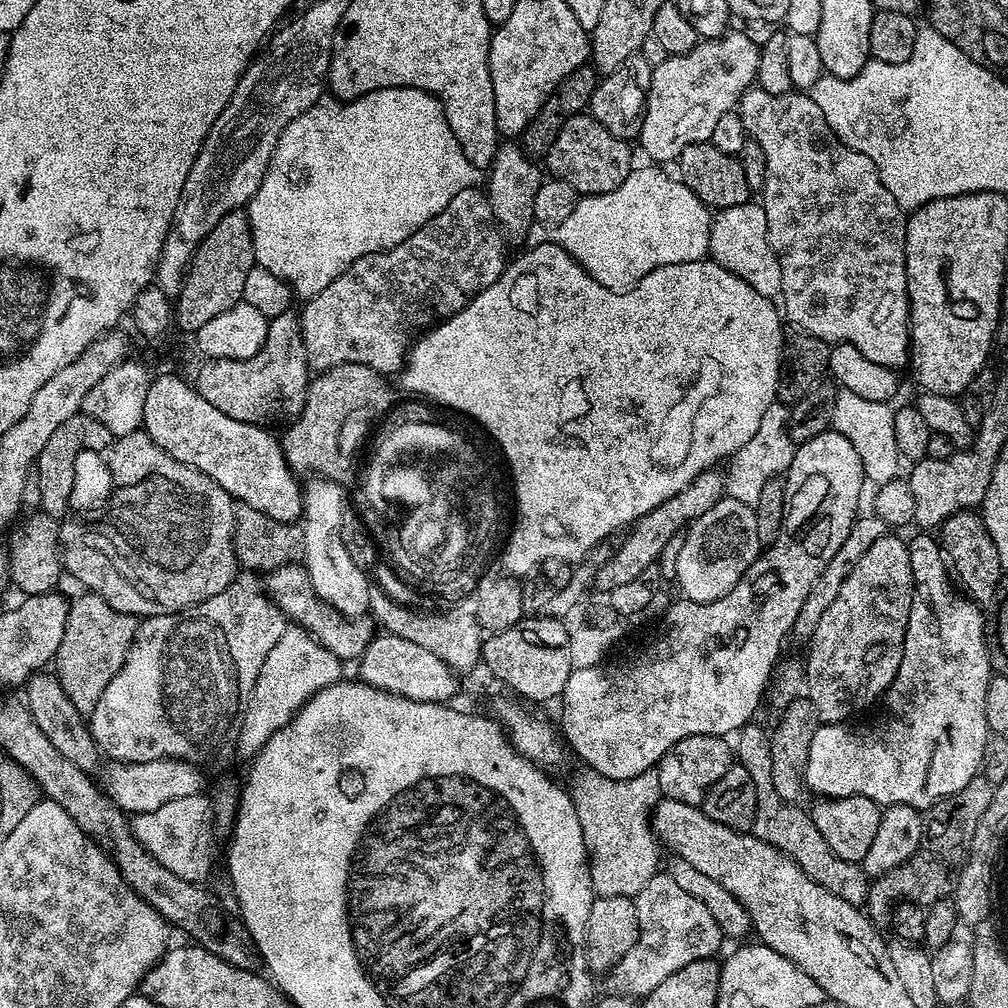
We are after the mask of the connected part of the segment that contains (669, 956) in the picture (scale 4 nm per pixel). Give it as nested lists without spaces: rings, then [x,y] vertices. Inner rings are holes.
[[[657,874],[646,882],[646,886],[634,897],[638,910],[638,938],[627,954],[607,973],[607,995],[643,998],[654,990],[654,986],[666,982],[674,970],[690,966],[695,960],[707,960],[717,955],[722,933],[714,914],[694,898],[686,894],[674,878]]]

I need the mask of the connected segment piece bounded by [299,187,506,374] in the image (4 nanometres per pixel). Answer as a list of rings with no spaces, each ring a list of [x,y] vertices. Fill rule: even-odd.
[[[479,187],[458,190],[458,194],[454,194],[454,198],[450,198],[450,202],[446,202],[444,209],[434,218],[430,218],[430,222],[426,222],[426,226],[422,226],[414,234],[410,234],[410,238],[406,238],[406,242],[393,248],[385,248],[383,252],[375,252],[369,256],[357,255],[357,260],[353,259],[347,270],[338,278],[334,278],[334,282],[330,282],[330,286],[326,286],[326,290],[322,290],[317,296],[307,297],[305,304],[308,305],[305,306],[304,312],[299,313],[299,318],[300,333],[306,346],[309,369],[315,370],[317,373],[324,373],[328,368],[342,366],[343,363],[361,363],[365,366],[372,366],[380,374],[396,371],[399,373],[405,367],[406,357],[417,337],[439,324],[441,320],[448,320],[454,314],[458,314],[479,292],[486,290],[486,286],[493,284],[503,274],[506,267],[504,244],[506,245],[505,237],[501,233],[500,225],[496,223],[487,195]],[[440,240],[452,240],[452,252],[450,249],[444,248],[444,244]]]

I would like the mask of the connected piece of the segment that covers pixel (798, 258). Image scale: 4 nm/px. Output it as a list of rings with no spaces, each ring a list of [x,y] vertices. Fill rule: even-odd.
[[[757,87],[757,88],[756,88],[756,89],[755,89],[755,92],[754,92],[754,94],[755,94],[755,95],[756,95],[756,105],[754,105],[754,106],[753,106],[753,108],[752,108],[752,112],[747,112],[747,111],[745,111],[745,112],[744,112],[744,113],[743,113],[743,117],[744,117],[744,125],[745,125],[745,126],[746,126],[746,130],[747,130],[747,131],[748,131],[748,134],[749,134],[749,137],[752,137],[752,138],[753,138],[753,139],[755,139],[755,140],[757,140],[757,141],[758,141],[758,143],[760,143],[760,144],[761,144],[761,146],[762,146],[762,150],[764,150],[764,151],[765,151],[765,156],[766,156],[766,174],[765,174],[765,182],[764,182],[764,184],[763,184],[763,187],[762,187],[762,194],[764,194],[764,196],[765,196],[765,200],[764,200],[764,199],[763,199],[763,200],[762,200],[762,204],[763,204],[763,207],[764,207],[764,210],[765,210],[765,214],[766,214],[766,215],[768,215],[768,217],[767,217],[767,218],[766,218],[766,226],[767,226],[767,227],[768,227],[768,228],[769,228],[769,229],[770,229],[770,231],[771,231],[771,236],[770,236],[770,238],[769,238],[769,244],[770,244],[770,246],[771,246],[771,247],[772,247],[772,248],[773,248],[773,250],[774,250],[774,251],[775,251],[775,252],[776,252],[776,256],[777,256],[777,258],[778,258],[778,262],[780,262],[780,263],[781,263],[781,270],[782,270],[782,282],[781,282],[781,290],[780,290],[780,293],[779,293],[779,295],[780,295],[780,296],[781,296],[781,297],[782,297],[782,299],[783,299],[783,298],[784,298],[784,308],[783,308],[783,304],[782,304],[782,312],[783,312],[783,315],[784,315],[784,316],[785,316],[785,317],[787,317],[787,319],[788,319],[788,316],[789,316],[789,318],[790,318],[790,319],[792,319],[792,320],[793,320],[793,322],[794,322],[794,323],[796,323],[796,326],[798,326],[798,328],[799,328],[799,331],[802,331],[802,332],[808,332],[808,333],[810,333],[810,334],[811,334],[811,336],[816,336],[816,337],[817,337],[817,338],[819,338],[819,340],[822,340],[822,341],[824,341],[824,343],[825,343],[825,344],[827,344],[827,345],[829,345],[829,346],[835,346],[835,344],[844,344],[844,345],[843,345],[843,346],[851,346],[851,347],[854,347],[854,348],[857,348],[857,349],[858,349],[858,350],[862,350],[862,354],[866,354],[866,358],[870,358],[870,362],[878,362],[878,363],[879,363],[879,364],[881,364],[881,365],[882,365],[882,366],[886,366],[886,367],[887,367],[887,368],[891,368],[891,369],[893,369],[893,370],[901,370],[901,369],[900,369],[900,368],[904,368],[904,369],[907,369],[907,368],[908,368],[908,367],[909,367],[909,364],[910,364],[910,313],[909,313],[909,311],[908,311],[908,293],[909,293],[909,291],[908,291],[908,275],[907,275],[907,274],[906,274],[906,238],[907,238],[907,224],[908,224],[908,221],[907,221],[907,219],[906,219],[906,212],[905,212],[905,209],[903,209],[903,208],[901,208],[901,207],[900,207],[900,204],[899,204],[899,202],[897,202],[897,201],[896,201],[896,199],[895,199],[895,198],[894,198],[894,194],[890,194],[890,190],[886,190],[886,186],[885,186],[885,185],[884,185],[884,183],[883,183],[883,182],[882,182],[882,181],[880,181],[880,175],[879,175],[879,174],[878,174],[878,170],[877,170],[877,169],[876,169],[876,167],[875,167],[875,166],[874,166],[874,162],[870,162],[870,158],[869,158],[869,157],[868,157],[868,156],[867,156],[867,155],[866,155],[866,154],[862,154],[862,153],[861,153],[861,152],[859,152],[859,151],[858,151],[858,150],[854,150],[854,149],[853,149],[853,148],[851,148],[851,147],[850,147],[850,146],[846,146],[846,145],[845,145],[845,144],[844,144],[844,143],[842,143],[842,142],[841,142],[841,141],[840,141],[840,140],[839,140],[839,139],[838,139],[838,138],[837,138],[837,137],[836,137],[836,131],[834,131],[834,129],[833,129],[833,128],[832,128],[832,127],[831,127],[831,126],[830,126],[830,125],[829,125],[829,124],[828,124],[828,123],[827,123],[827,122],[826,122],[826,118],[825,118],[825,117],[824,117],[824,115],[822,115],[822,110],[818,110],[818,102],[814,102],[814,101],[813,101],[813,100],[812,100],[812,98],[811,98],[811,95],[808,95],[808,94],[805,94],[805,93],[804,93],[804,92],[803,92],[803,91],[800,91],[800,90],[796,90],[796,91],[793,91],[793,92],[792,92],[792,93],[791,93],[791,94],[766,94],[766,90],[762,90],[762,89],[761,89],[761,88],[759,88],[759,87]]]

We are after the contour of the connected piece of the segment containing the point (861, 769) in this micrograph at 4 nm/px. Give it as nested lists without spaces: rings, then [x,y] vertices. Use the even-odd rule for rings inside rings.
[[[920,534],[913,540],[907,541],[910,562],[912,563],[912,605],[910,606],[910,618],[906,626],[906,638],[902,650],[902,666],[898,666],[898,674],[894,682],[888,687],[886,701],[888,700],[888,720],[881,724],[860,724],[857,728],[851,728],[851,723],[841,722],[839,724],[821,723],[814,734],[814,742],[810,742],[810,758],[806,762],[805,785],[812,788],[824,798],[835,798],[837,796],[865,796],[875,804],[887,806],[889,804],[905,804],[911,808],[927,810],[936,804],[944,796],[954,794],[966,786],[981,771],[983,762],[983,751],[986,748],[988,724],[986,720],[986,690],[988,680],[994,675],[992,664],[989,660],[989,641],[984,641],[984,616],[981,605],[969,598],[963,591],[958,590],[950,575],[949,565],[946,557],[937,541],[932,540],[931,535]]]

